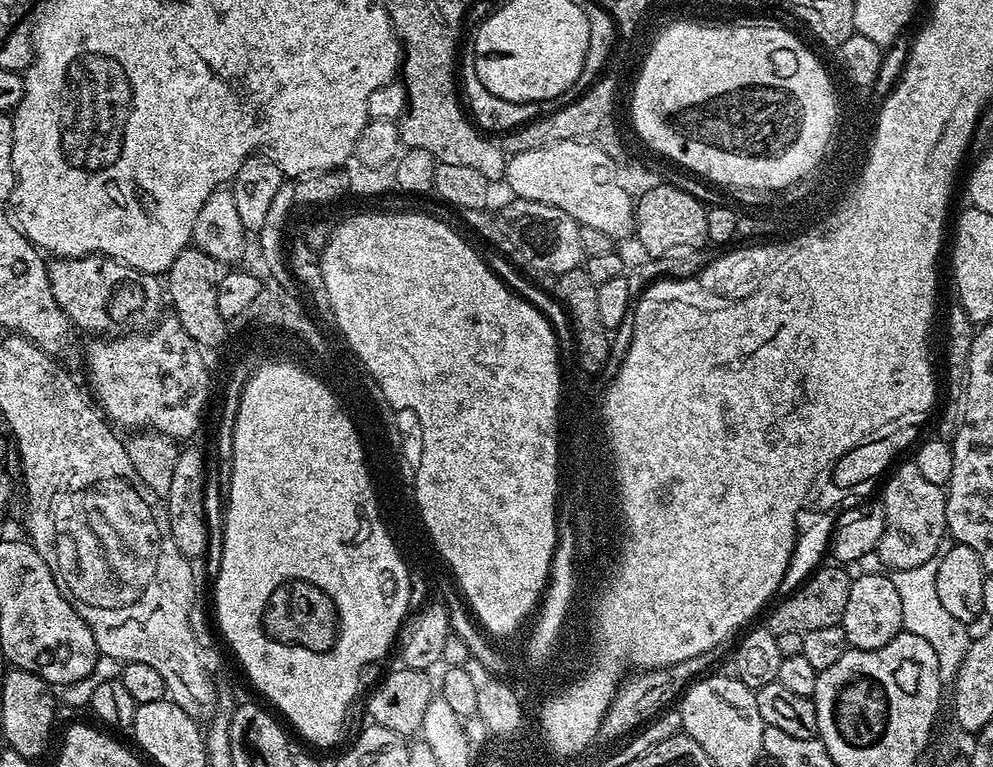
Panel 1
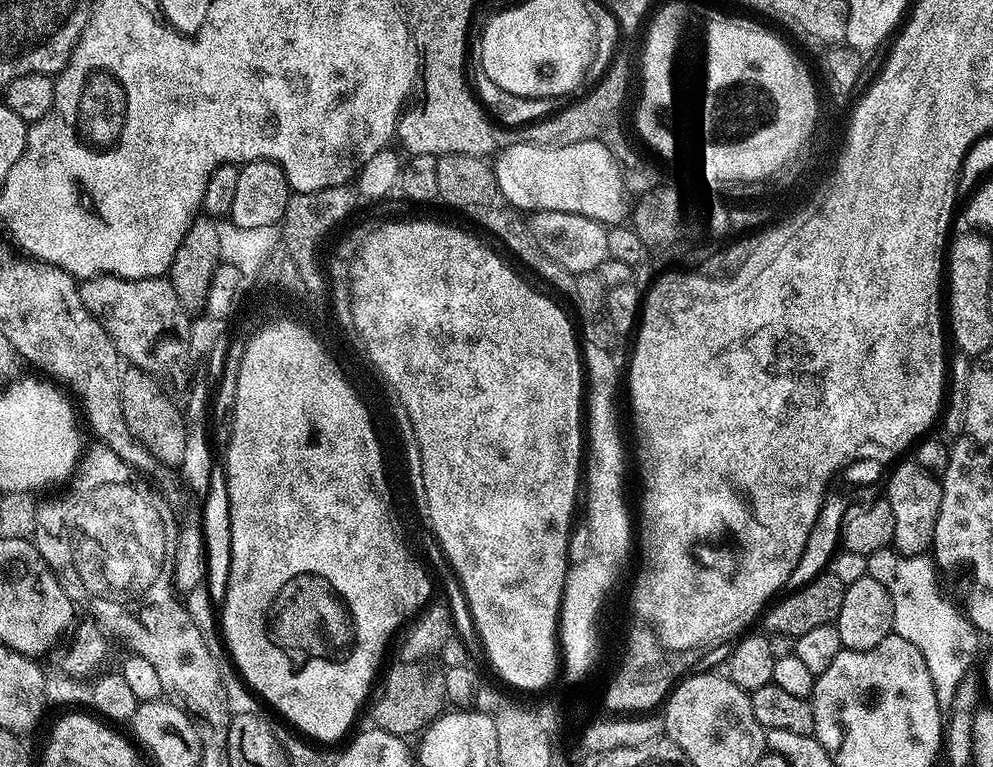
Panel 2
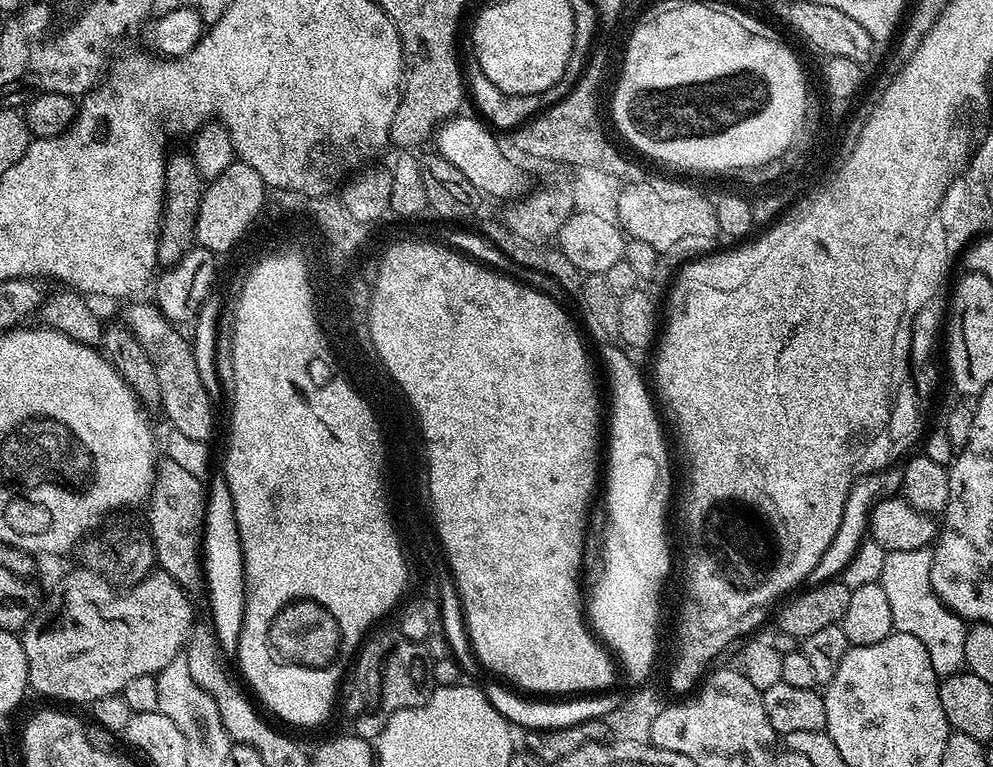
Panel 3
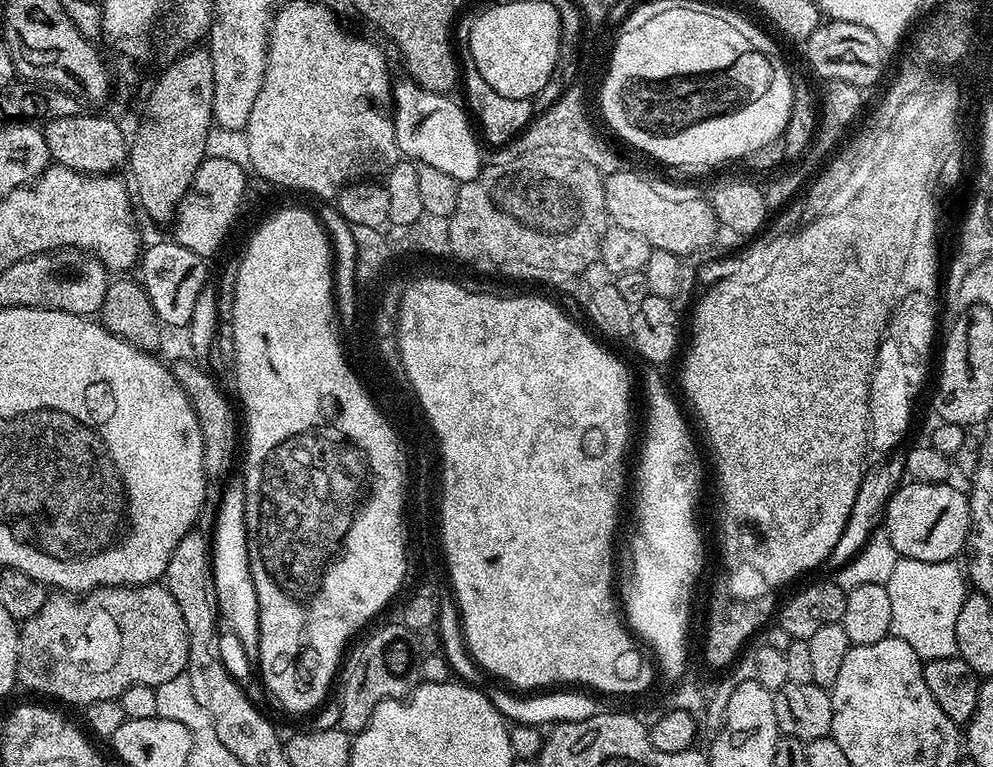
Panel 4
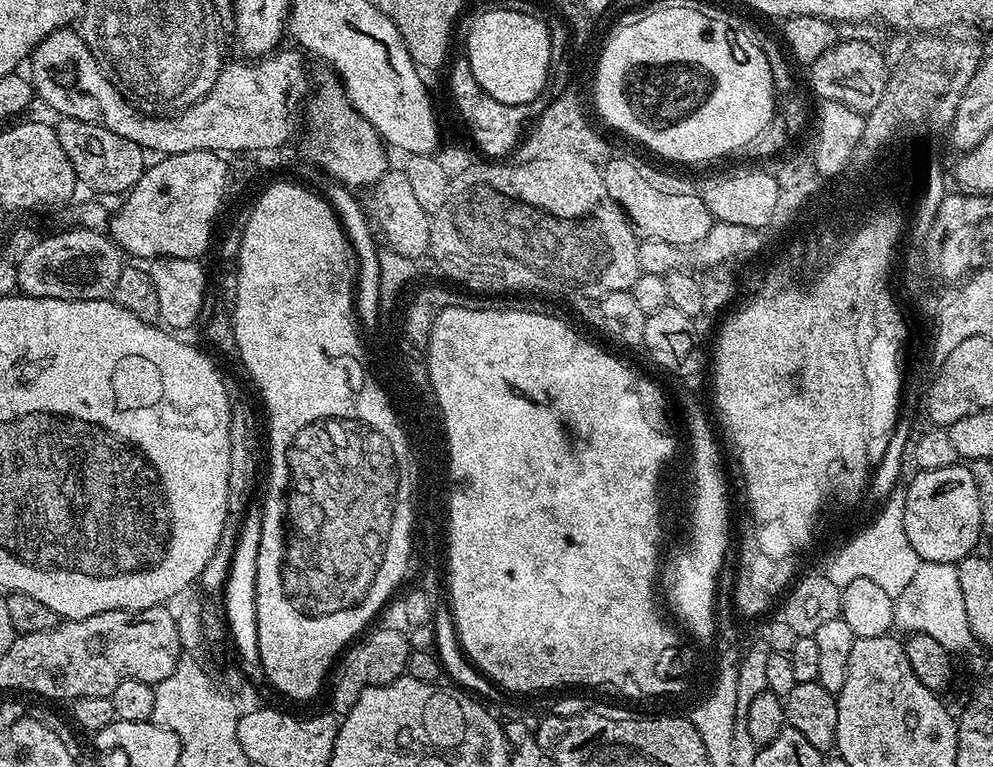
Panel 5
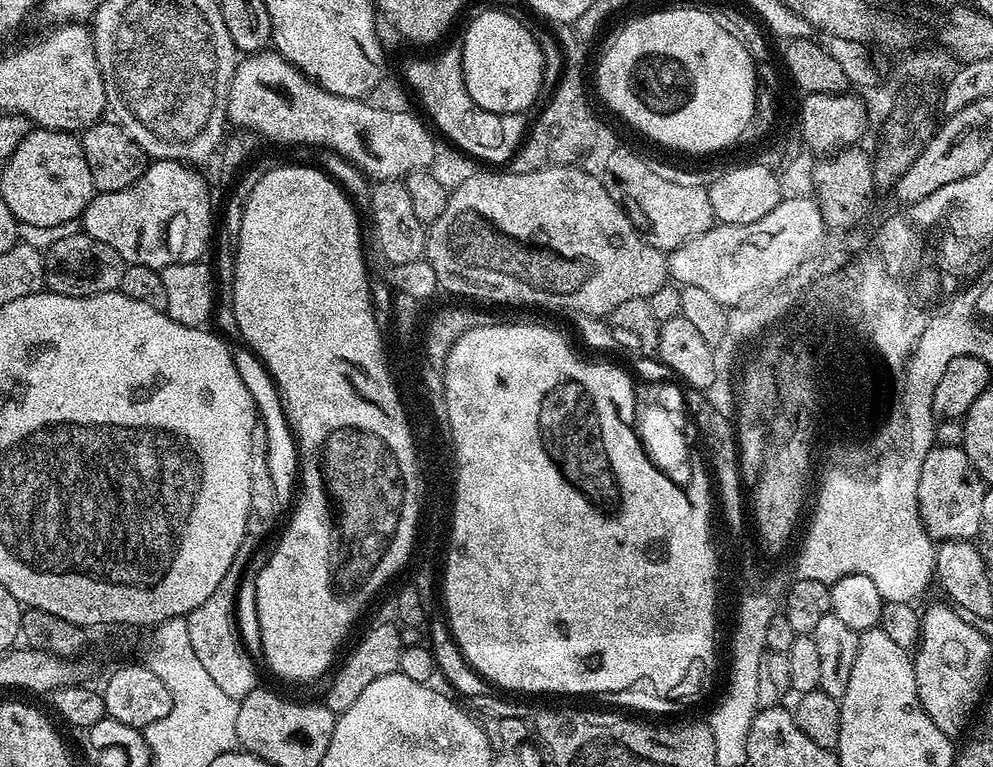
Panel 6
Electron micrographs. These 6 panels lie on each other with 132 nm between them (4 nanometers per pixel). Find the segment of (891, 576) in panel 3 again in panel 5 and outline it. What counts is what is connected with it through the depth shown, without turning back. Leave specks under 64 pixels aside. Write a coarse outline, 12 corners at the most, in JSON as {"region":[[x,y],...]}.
{"region":[[920,563],[894,625],[959,654],[977,647],[955,564]]}

